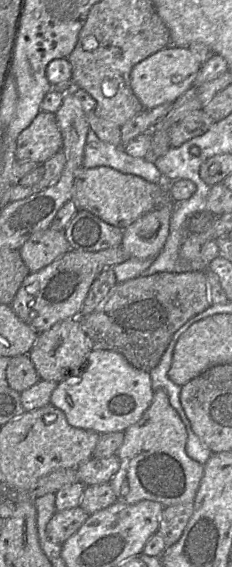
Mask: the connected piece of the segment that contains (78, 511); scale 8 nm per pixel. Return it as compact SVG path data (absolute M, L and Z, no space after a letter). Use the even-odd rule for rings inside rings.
M80 506L56 511L46 526L48 538L57 544L64 543L82 526L88 516Z

